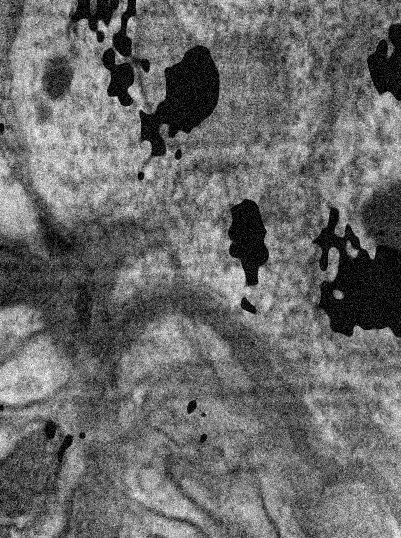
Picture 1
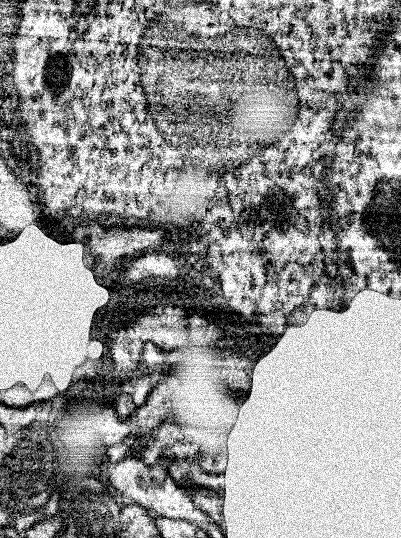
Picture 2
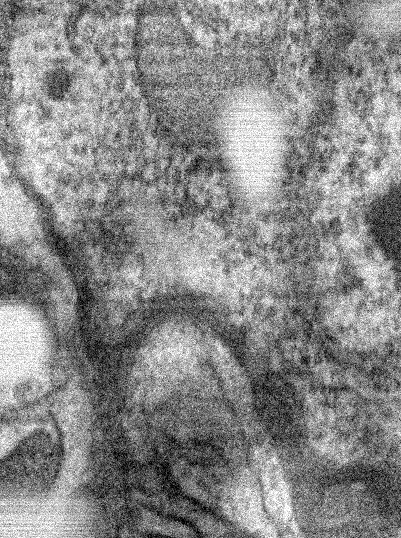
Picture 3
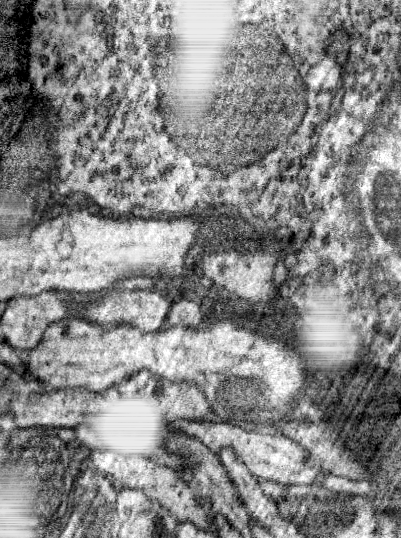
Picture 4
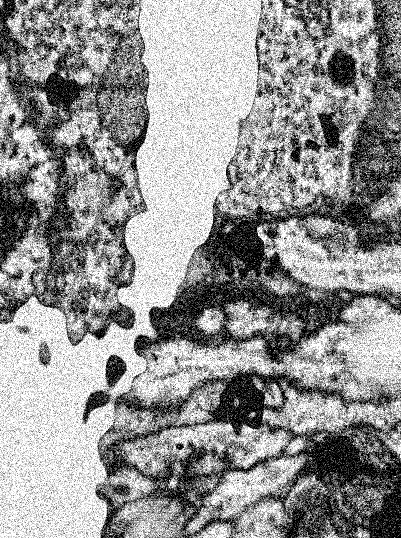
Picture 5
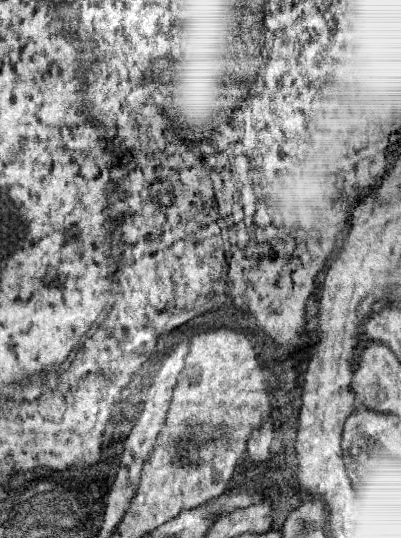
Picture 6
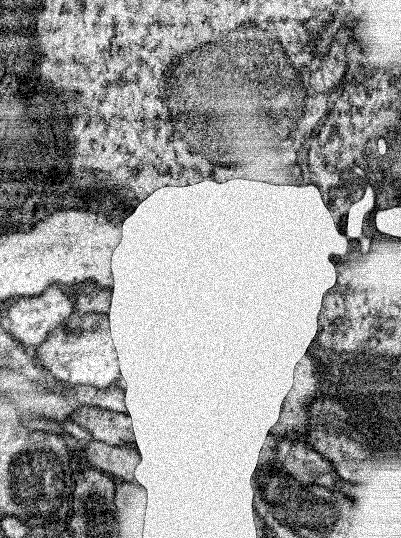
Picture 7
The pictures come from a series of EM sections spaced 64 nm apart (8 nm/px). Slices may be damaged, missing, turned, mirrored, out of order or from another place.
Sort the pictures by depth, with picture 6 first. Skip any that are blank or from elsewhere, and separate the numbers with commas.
6, 3, 1, 2, 5, 4, 7

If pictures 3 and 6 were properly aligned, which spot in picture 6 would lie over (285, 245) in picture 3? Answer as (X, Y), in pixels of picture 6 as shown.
(115, 245)

